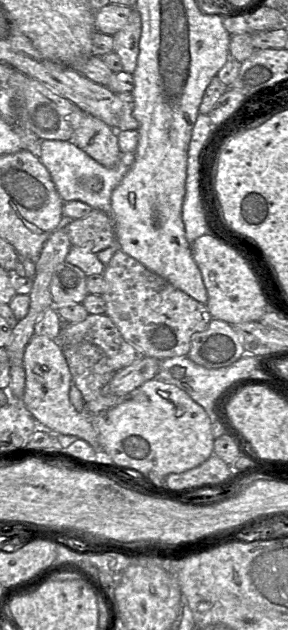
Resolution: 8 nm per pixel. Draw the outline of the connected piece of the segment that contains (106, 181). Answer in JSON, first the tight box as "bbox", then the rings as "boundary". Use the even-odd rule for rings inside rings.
{"bbox":[37,130,139,223],"boundary":[[[138,130],[117,131],[121,159],[118,165],[108,168],[98,163],[82,149],[68,141],[41,140],[37,146],[37,155],[41,163],[49,171],[55,187],[64,202],[81,201],[90,205],[93,209],[105,212],[114,223],[114,213],[111,205],[112,192],[121,182],[125,174],[135,161],[139,132]],[[91,176],[98,176],[103,180],[103,187],[99,192],[91,192],[78,185],[79,180]]]}

